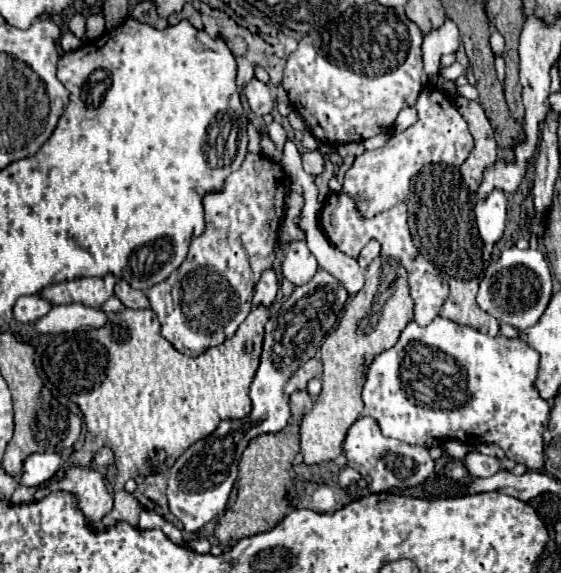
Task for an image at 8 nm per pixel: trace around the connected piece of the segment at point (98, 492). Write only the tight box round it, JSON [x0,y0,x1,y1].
[36,468,112,522]

